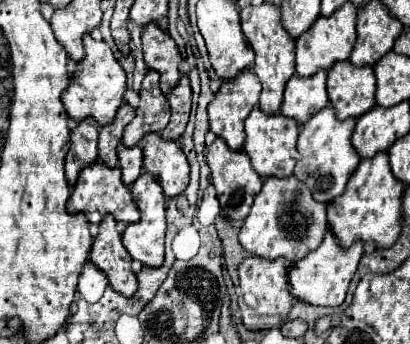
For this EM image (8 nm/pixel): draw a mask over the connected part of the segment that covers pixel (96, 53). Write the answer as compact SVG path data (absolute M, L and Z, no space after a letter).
M85 35L83 45L85 45L85 57L77 63L77 73L73 75L69 87L63 91L61 99L67 109L67 115L75 117L77 121L85 117L93 117L103 127L115 119L119 105L123 103L127 77L105 41L95 41L91 35Z

